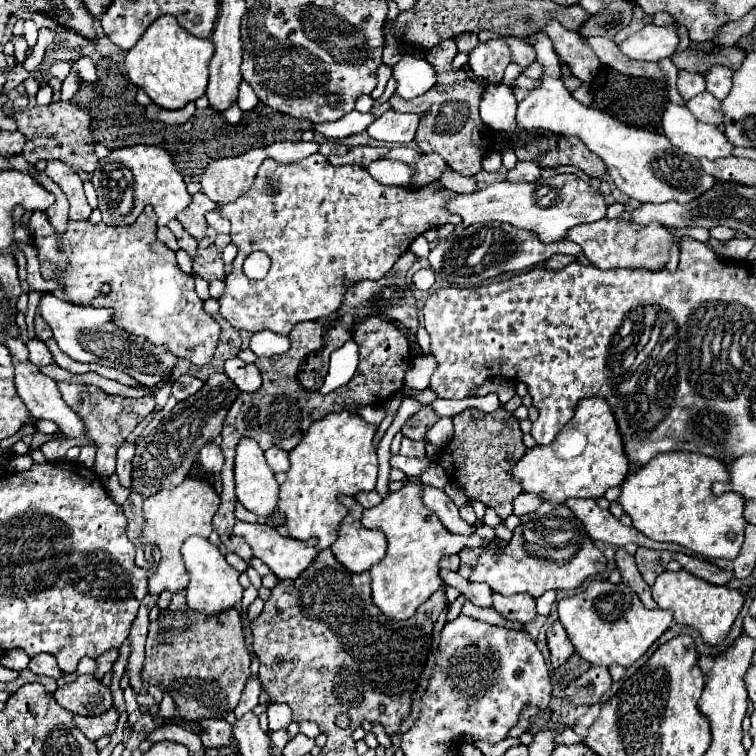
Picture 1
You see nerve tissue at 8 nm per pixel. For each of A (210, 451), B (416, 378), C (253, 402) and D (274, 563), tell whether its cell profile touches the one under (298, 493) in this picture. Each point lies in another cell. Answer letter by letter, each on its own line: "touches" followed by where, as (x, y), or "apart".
A: apart
B: apart
C: touches (320, 419)
D: touches (305, 540)

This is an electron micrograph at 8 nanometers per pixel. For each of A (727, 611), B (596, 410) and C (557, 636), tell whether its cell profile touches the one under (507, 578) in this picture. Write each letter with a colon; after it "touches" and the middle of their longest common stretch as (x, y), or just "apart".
A: apart
B: touches (553, 504)
C: apart

